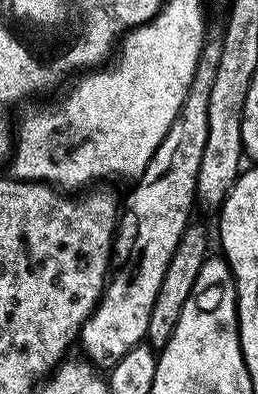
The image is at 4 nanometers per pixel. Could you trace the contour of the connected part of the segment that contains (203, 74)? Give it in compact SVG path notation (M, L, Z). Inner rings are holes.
M207 38L202 46L200 61L196 61L196 73L192 73L192 85L188 85L188 97L184 97L184 105L180 105L180 113L176 113L176 121L172 121L172 129L164 133L164 141L156 145L156 153L152 153L152 161L148 161L144 173L139 175L131 186L135 187L130 191L130 211L134 214L134 244L130 247L130 256L118 272L115 270L109 276L106 288L102 290L102 299L95 305L92 314L86 318L86 324L80 332L81 354L99 369L114 367L116 361L120 361L120 357L128 353L128 349L145 340L152 305L156 302L156 293L160 293L160 281L164 281L168 261L172 261L172 253L176 253L176 245L180 245L180 237L184 229L192 222L190 210L196 207L200 161L204 157L204 144L208 142L208 97L212 93L212 84L216 82L216 69L220 66L221 52L221 38Z

